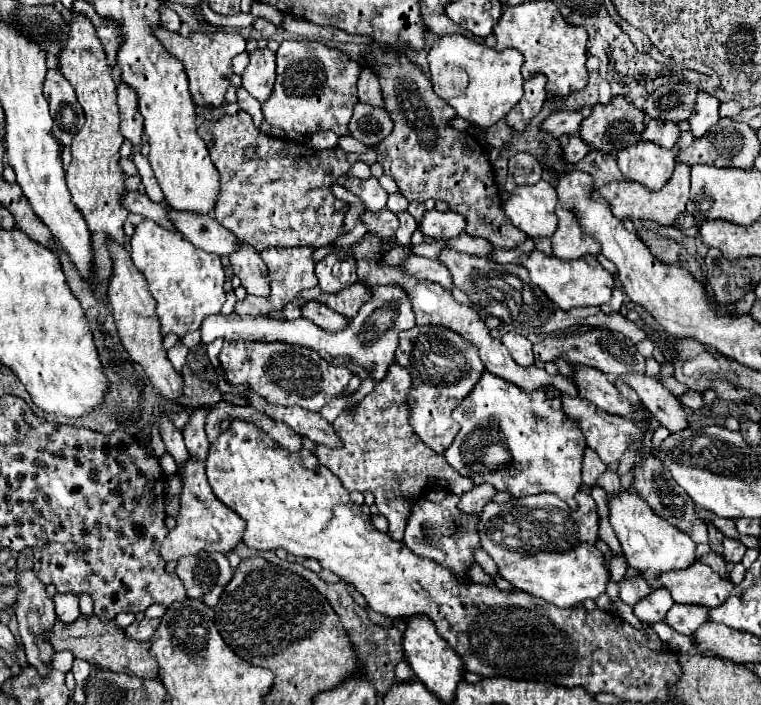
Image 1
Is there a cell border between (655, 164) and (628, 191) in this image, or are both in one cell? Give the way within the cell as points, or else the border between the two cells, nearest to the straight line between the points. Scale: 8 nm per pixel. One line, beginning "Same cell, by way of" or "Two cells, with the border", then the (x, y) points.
Two cells, with the border (625, 180), (640, 183), (649, 191), (661, 190), (665, 183), (673, 176), (676, 162)

